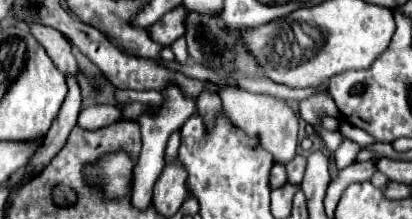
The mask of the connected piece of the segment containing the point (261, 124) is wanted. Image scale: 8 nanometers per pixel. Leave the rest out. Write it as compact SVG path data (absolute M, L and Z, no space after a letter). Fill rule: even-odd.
M224 87L224 91L220 91L222 97L222 107L224 113L228 117L228 121L234 127L240 127L242 131L246 131L248 137L256 137L260 141L260 145L272 153L276 163L288 163L294 155L296 155L296 145L298 145L298 115L280 99L270 97L270 95L258 95L258 93L250 93L244 89L236 89L236 87Z

